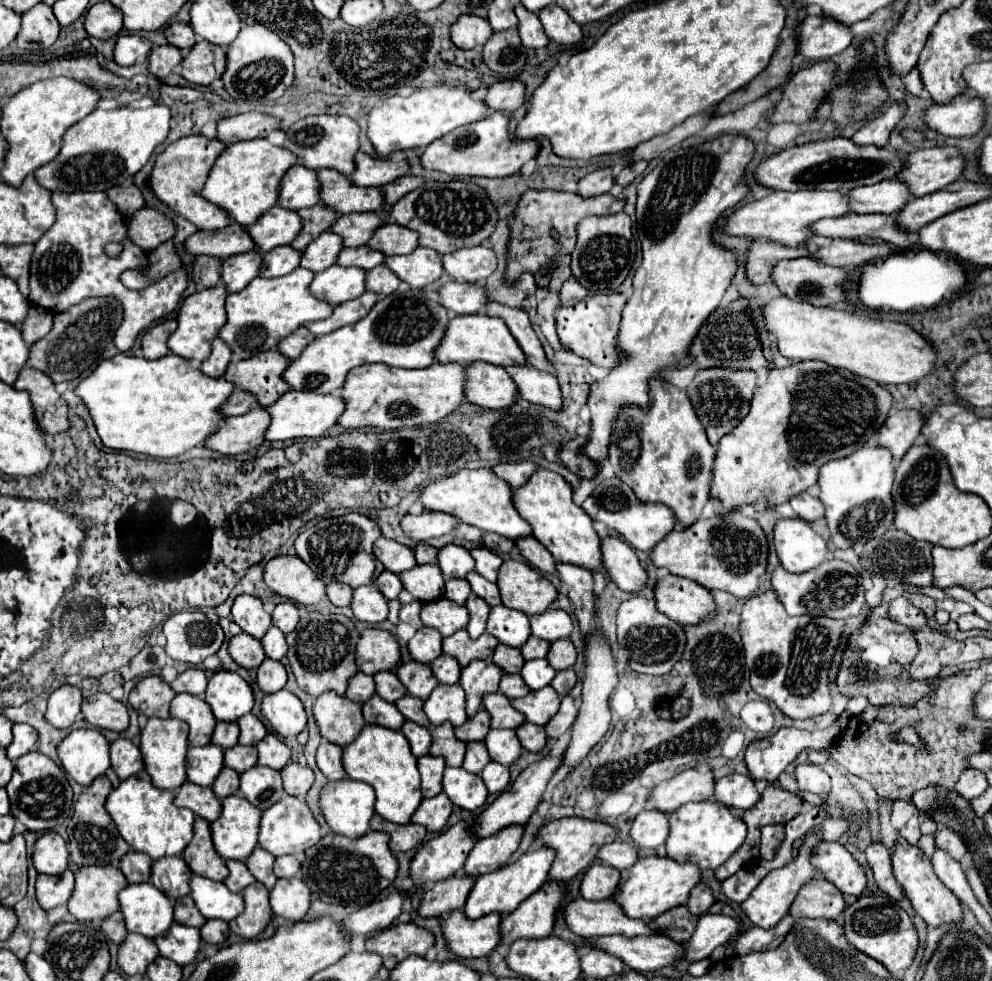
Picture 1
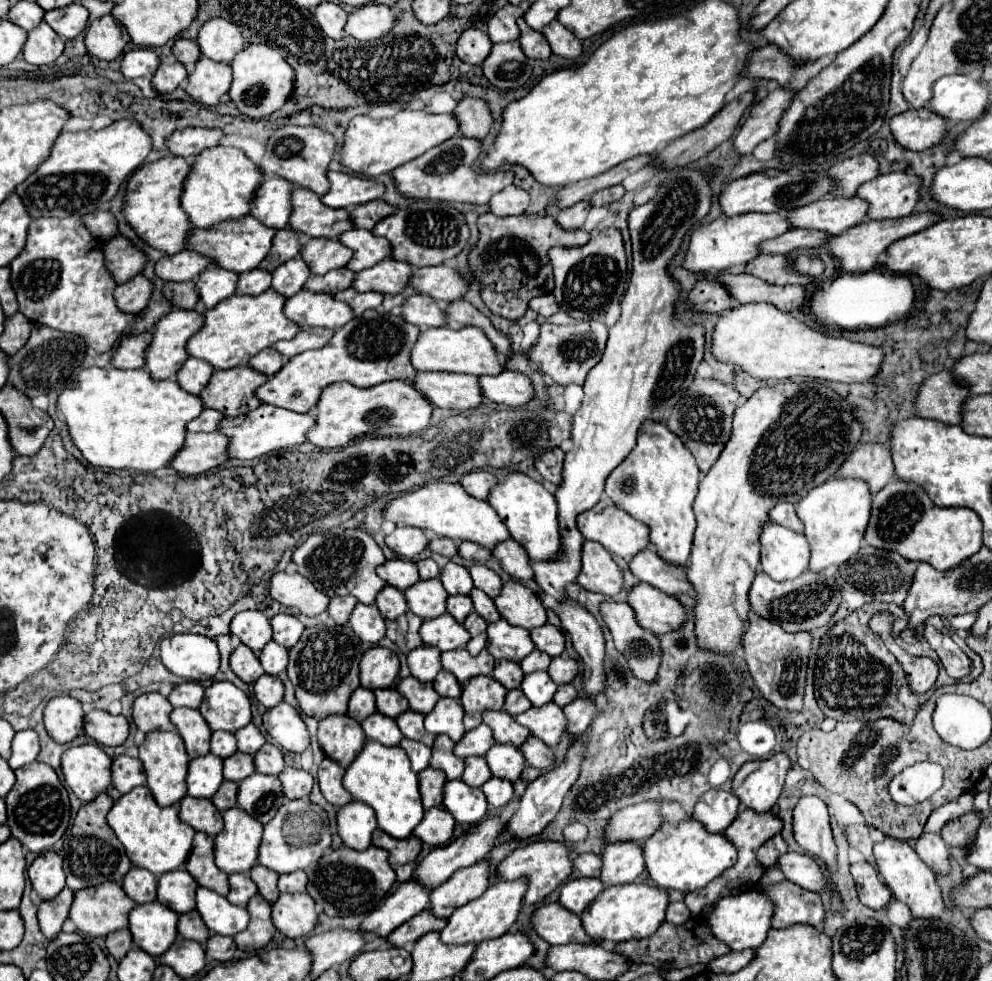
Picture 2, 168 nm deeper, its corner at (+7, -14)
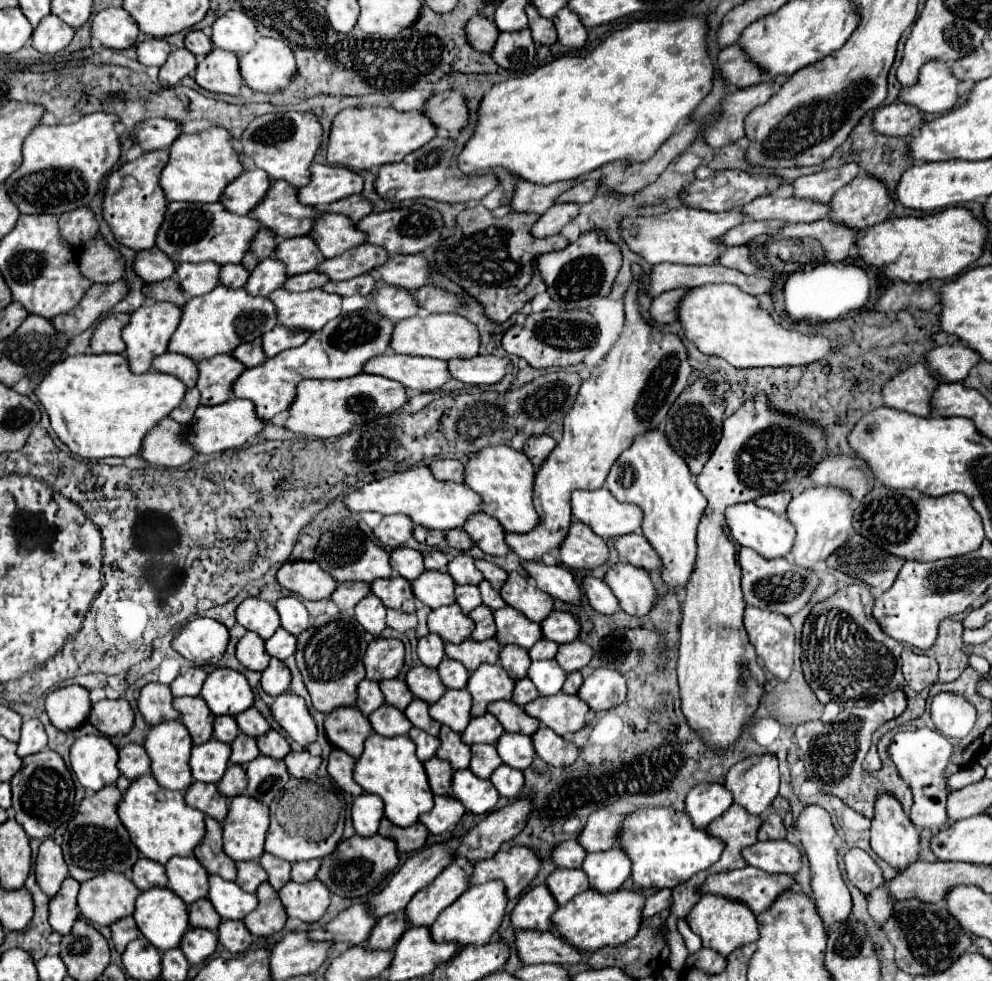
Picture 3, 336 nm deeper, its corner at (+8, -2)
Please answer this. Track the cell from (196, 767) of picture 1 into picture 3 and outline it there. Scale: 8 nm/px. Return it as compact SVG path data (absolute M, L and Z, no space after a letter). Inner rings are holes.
M211 738L205 744L193 746L189 762L193 778L199 782L217 784L229 766L229 756L231 756L231 746L215 738Z

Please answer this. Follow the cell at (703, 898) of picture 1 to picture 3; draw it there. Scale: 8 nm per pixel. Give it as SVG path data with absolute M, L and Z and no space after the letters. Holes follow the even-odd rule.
M663 888L663 890L657 890L655 894L651 894L647 900L645 900L645 906L643 906L643 918L649 918L649 916L655 916L659 914L661 910L665 908L671 908L671 890Z

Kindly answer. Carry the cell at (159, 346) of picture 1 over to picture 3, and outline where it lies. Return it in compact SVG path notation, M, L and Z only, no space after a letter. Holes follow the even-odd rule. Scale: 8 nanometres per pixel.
M115 312L109 314L107 318L103 318L91 336L91 352L93 354L107 354L107 352L115 352L121 354L125 352L125 344L121 340L121 328L129 322L129 314L123 312Z

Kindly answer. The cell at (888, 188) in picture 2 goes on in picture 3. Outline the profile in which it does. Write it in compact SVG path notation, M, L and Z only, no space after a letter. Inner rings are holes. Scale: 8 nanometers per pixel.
M867 174L855 176L833 200L829 202L829 220L837 226L863 232L887 218L893 212L893 200L881 184Z

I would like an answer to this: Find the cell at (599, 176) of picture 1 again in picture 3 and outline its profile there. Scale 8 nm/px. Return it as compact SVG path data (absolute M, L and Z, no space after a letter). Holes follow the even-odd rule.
M555 204L533 224L533 236L547 238L559 234L559 230L567 222L577 218L577 214L579 214L579 204Z

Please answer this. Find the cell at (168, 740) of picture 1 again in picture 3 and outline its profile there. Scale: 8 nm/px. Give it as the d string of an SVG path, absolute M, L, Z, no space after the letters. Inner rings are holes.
M161 722L151 728L145 740L145 750L151 758L151 772L163 788L187 790L193 784L189 756L191 756L189 730L179 722Z

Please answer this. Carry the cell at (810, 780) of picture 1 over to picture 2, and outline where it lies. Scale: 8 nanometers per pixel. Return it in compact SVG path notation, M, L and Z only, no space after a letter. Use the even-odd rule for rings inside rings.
M802 796L794 808L794 838L812 856L836 870L836 846L830 830L828 806L818 796Z

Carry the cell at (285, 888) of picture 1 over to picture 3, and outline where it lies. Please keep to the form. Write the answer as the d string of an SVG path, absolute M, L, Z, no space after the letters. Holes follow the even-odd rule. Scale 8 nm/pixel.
M319 880L305 884L289 882L279 890L279 898L289 914L289 918L299 918L303 922L317 922L329 906L329 890Z

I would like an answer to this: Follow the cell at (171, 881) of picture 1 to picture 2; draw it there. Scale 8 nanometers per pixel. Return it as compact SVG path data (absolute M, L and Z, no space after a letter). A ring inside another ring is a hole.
M184 868L166 872L158 878L158 900L168 908L174 908L174 912L184 914L196 906L196 888L196 880Z

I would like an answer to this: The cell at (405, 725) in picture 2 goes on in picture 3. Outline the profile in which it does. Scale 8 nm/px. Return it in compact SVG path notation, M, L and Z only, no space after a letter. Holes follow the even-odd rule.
M415 698L415 700L407 706L405 716L411 720L413 726L417 726L417 728L429 732L431 736L437 736L437 734L439 734L441 724L429 716L429 704L427 704L427 702Z

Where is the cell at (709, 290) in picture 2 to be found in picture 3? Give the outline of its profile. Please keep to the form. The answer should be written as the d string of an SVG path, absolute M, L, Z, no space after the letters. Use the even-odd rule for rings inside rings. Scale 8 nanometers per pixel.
M685 288L683 290L669 290L669 292L663 292L657 298L653 298L651 308L649 308L651 318L659 324L675 322L677 320L677 306L679 306L679 300L683 294L685 294Z

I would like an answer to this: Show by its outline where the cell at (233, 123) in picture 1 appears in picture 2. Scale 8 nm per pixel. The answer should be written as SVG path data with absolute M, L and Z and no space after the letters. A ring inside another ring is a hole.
M188 128L182 132L174 132L168 140L170 152L190 158L190 156L198 156L208 148L214 148L220 144L220 140L224 138L224 132L220 128L214 130L206 130L206 128Z

